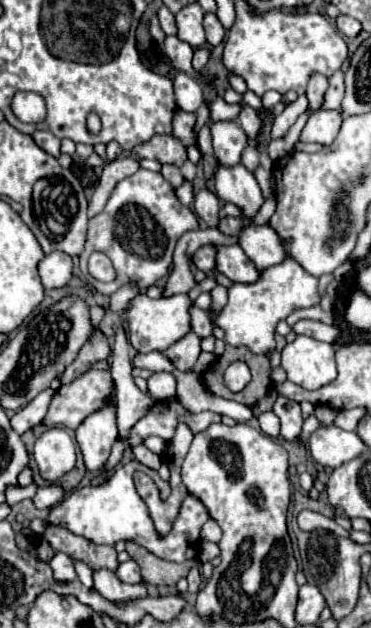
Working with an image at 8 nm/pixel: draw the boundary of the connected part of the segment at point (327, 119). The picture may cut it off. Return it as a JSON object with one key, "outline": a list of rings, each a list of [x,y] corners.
{"outline":[[[321,110],[313,112],[313,116],[307,120],[301,142],[317,142],[317,144],[329,144],[335,140],[339,126],[341,126],[341,112],[339,110]]]}

